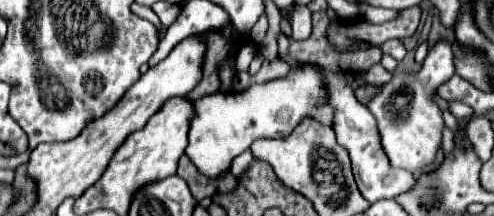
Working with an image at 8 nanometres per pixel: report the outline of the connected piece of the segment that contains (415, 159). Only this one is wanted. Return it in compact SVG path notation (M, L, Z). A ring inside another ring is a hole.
M437 43L437 47L425 57L423 67L417 73L393 73L393 79L385 85L379 85L379 91L369 99L367 109L377 117L377 127L381 133L383 151L389 157L393 167L407 169L413 175L429 173L435 169L437 153L441 151L443 139L443 111L435 103L439 85L449 81L455 73L451 45Z

